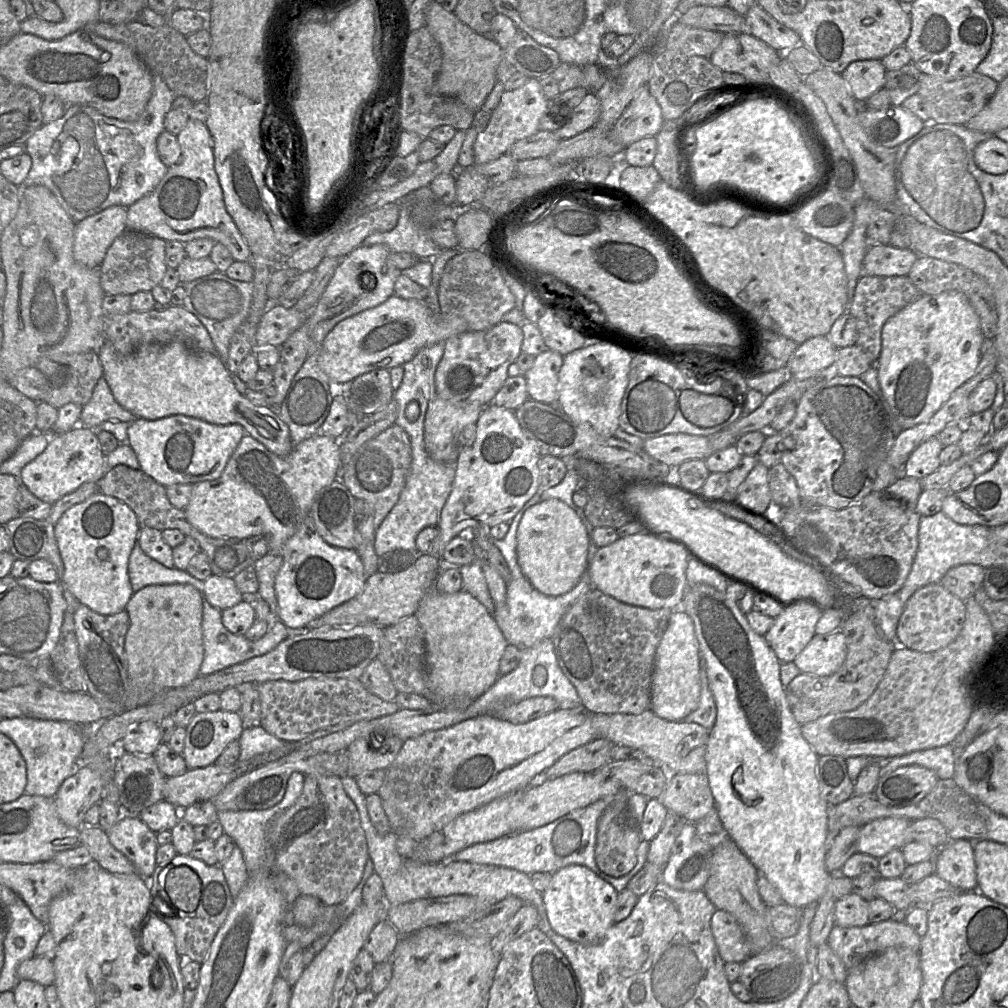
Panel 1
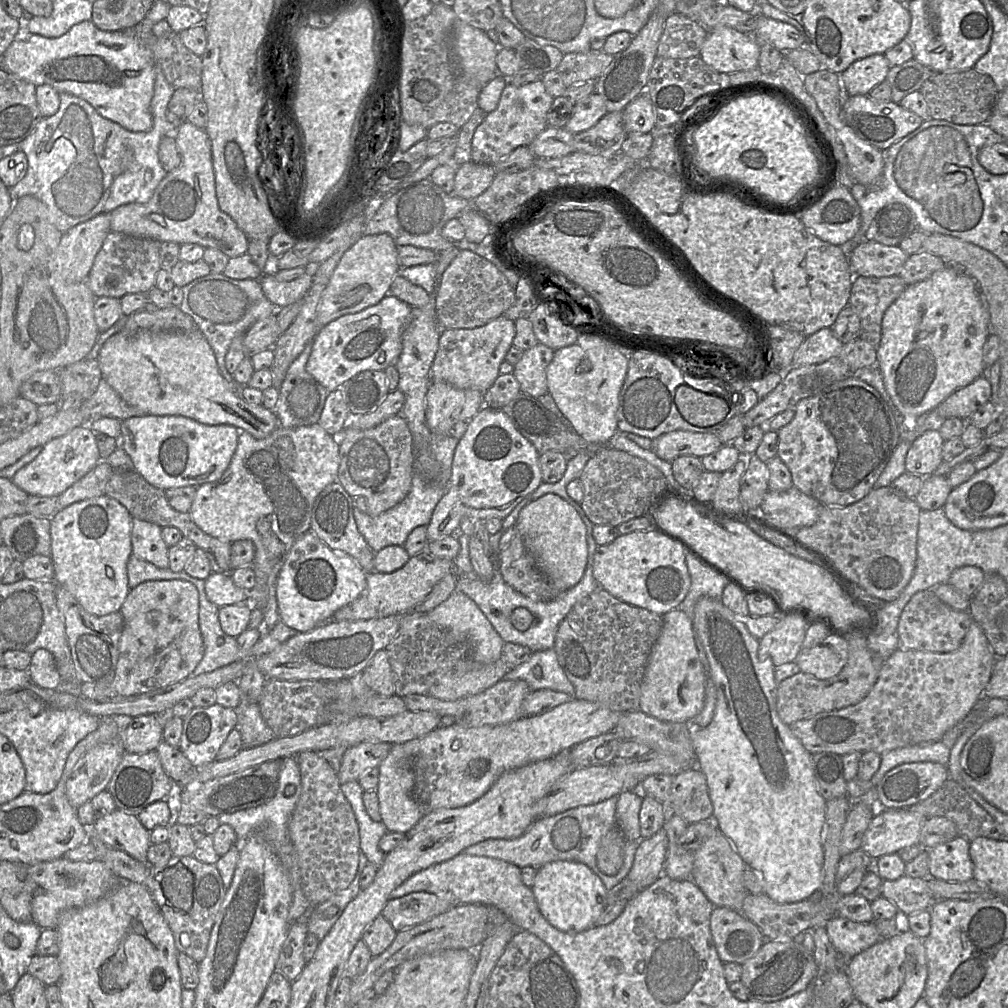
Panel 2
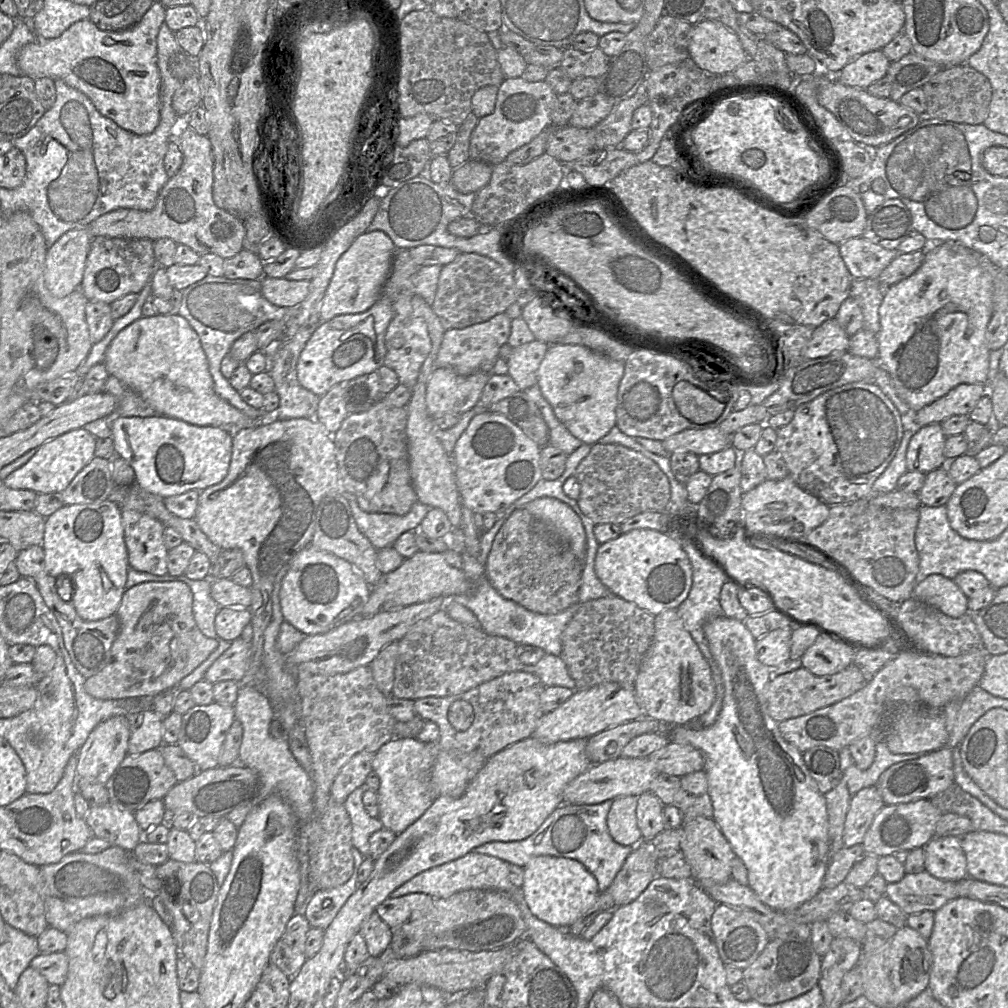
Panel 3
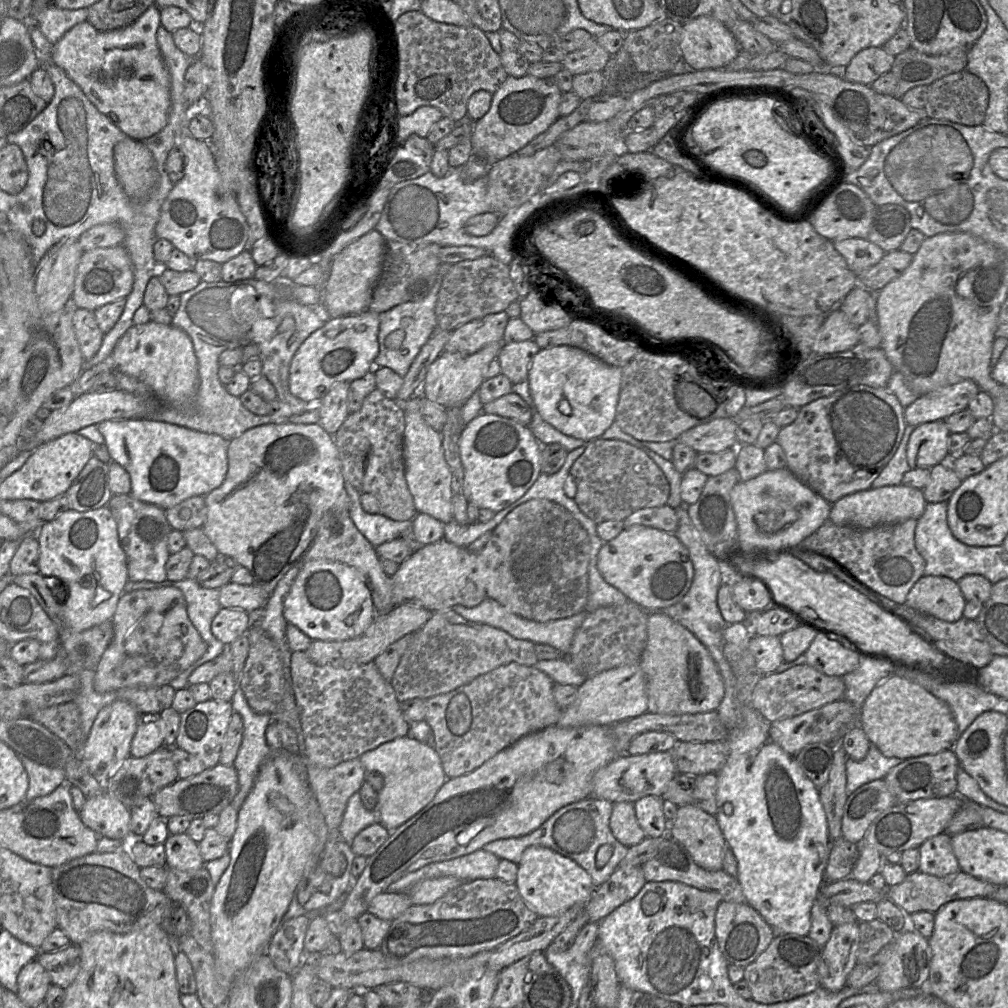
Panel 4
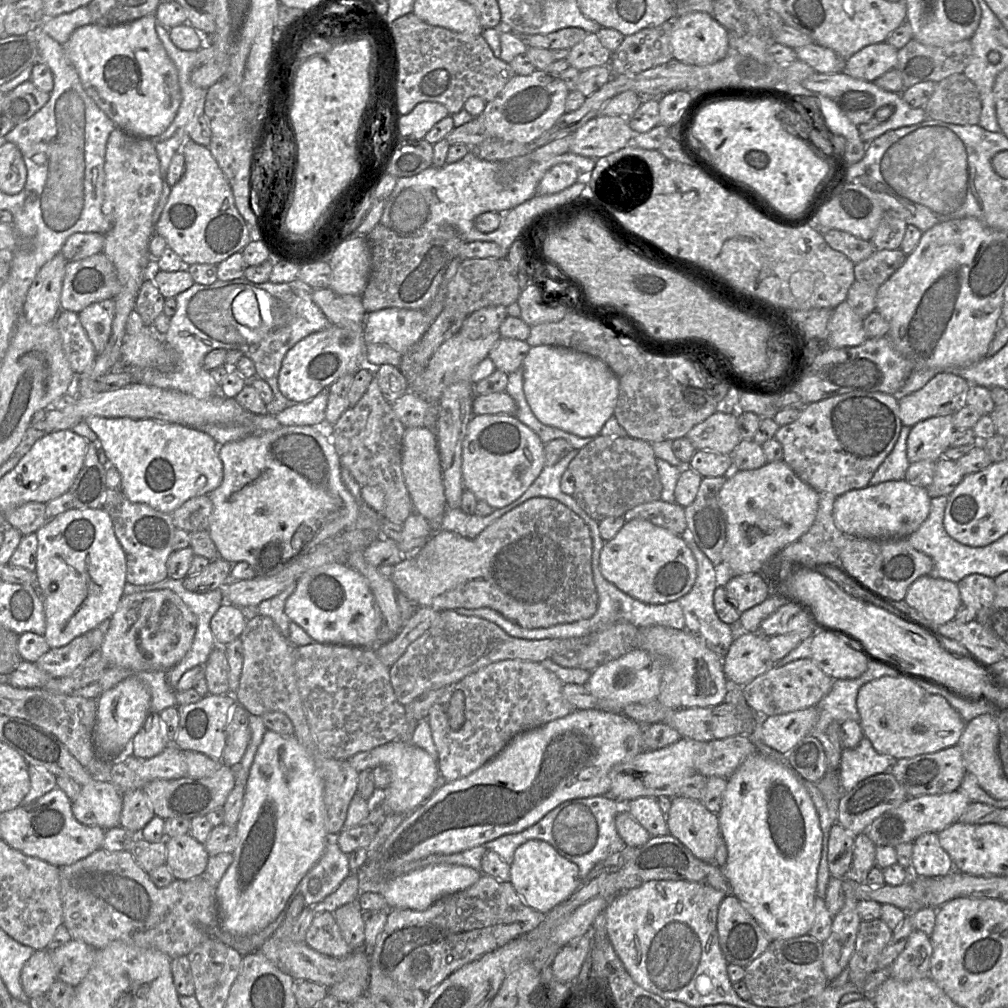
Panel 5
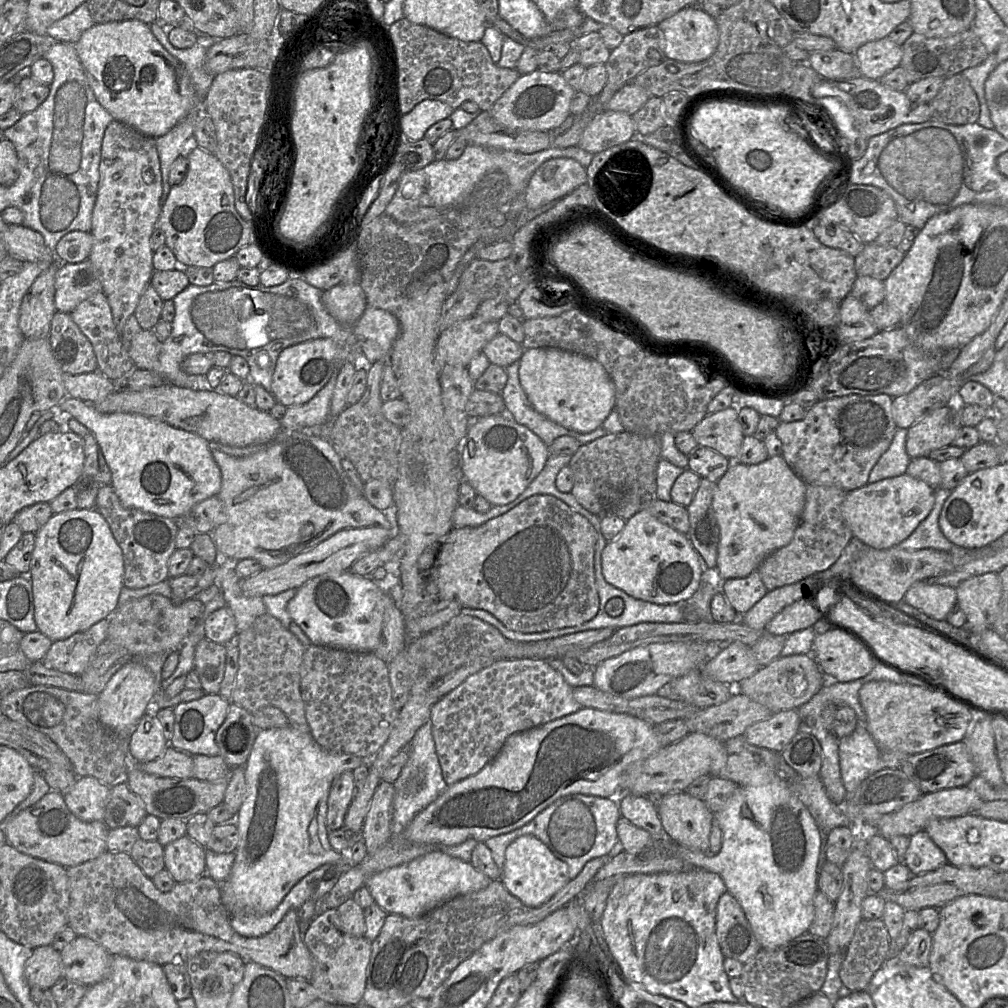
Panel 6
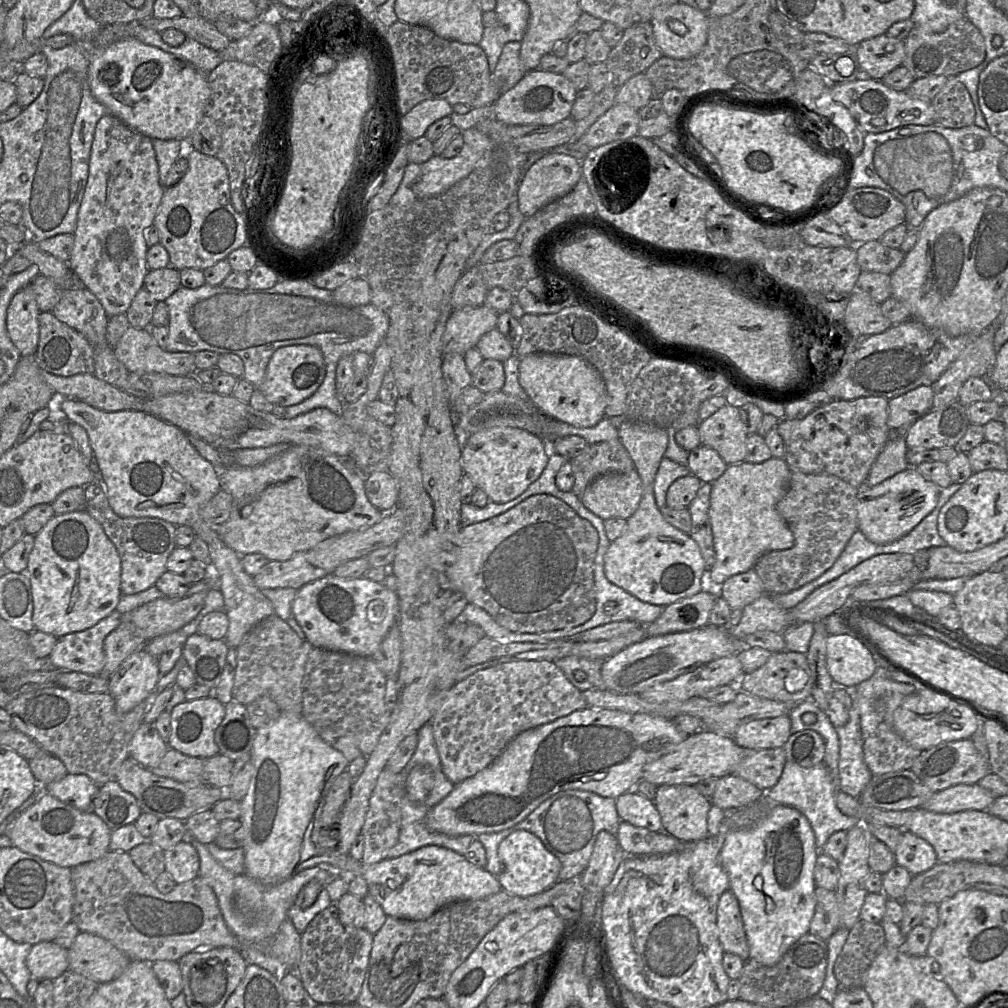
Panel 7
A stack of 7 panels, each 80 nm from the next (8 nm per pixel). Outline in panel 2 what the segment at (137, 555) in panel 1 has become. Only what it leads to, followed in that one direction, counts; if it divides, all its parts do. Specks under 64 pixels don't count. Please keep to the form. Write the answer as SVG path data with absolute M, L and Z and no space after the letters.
M133 554L130 556L127 564L128 585L130 589L139 584L150 580L191 580L193 577L188 575L184 570L173 572L169 568L158 568L154 564L137 558Z

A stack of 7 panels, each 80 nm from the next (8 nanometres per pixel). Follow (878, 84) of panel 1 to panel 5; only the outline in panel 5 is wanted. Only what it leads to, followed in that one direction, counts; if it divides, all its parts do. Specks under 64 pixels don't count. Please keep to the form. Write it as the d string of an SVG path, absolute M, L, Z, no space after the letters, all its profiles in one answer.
M887 41L868 45L847 61L844 73L853 78L876 81L889 70L896 68L899 49Z

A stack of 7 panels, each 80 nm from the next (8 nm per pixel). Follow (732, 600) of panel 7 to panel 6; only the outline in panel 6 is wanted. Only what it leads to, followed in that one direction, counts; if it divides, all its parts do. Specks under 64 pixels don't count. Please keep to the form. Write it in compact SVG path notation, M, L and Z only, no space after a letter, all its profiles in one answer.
M757 570L746 577L726 579L722 588L726 600L739 614L750 610L767 592Z

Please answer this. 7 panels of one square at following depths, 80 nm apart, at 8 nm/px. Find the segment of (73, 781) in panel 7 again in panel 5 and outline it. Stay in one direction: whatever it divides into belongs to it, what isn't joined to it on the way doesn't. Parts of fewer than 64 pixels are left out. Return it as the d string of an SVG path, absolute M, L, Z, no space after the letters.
M92 779L81 786L79 797L71 805L74 817L87 826L99 826L105 830L120 825L122 794L113 783L107 780Z

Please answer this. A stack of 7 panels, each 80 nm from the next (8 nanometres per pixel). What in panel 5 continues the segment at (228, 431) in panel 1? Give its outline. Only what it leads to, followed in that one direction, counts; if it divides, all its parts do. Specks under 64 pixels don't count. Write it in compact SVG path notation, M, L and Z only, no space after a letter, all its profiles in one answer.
M89 416L84 422L95 432L107 458L119 471L120 490L132 502L145 503L171 514L187 500L208 495L223 480L219 444L198 429L129 417Z

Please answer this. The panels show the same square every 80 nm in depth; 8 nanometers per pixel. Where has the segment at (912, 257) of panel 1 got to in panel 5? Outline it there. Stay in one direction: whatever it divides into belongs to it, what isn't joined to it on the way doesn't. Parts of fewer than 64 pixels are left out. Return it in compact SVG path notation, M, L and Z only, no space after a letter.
M837 229L826 231L823 237L832 249L846 255L854 264L868 258L876 250L870 240Z

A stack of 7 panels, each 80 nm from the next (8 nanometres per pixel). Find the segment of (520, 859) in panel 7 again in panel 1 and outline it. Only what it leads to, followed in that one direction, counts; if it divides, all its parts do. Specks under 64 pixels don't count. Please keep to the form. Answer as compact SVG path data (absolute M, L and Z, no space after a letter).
M568 865L552 874L548 888L542 893L546 915L552 929L561 936L583 944L599 943L615 924L618 892L591 869L583 865Z

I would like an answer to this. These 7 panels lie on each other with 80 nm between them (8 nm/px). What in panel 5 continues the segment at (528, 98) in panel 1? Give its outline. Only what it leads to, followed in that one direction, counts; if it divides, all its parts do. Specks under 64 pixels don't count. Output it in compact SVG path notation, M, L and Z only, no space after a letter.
M535 69L530 75L515 75L492 101L487 102L482 113L482 122L490 136L529 144L566 113L565 103L569 92L559 74Z

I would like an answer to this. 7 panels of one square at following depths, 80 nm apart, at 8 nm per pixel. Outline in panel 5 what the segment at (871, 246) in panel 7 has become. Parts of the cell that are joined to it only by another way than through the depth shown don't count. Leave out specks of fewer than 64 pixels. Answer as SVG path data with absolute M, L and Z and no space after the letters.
M900 248L875 250L868 258L854 265L855 280L880 286L902 266L906 256Z

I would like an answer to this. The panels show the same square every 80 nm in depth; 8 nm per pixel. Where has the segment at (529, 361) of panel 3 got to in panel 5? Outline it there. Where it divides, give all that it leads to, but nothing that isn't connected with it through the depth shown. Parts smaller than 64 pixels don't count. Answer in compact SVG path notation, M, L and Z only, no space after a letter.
M501 337L489 351L488 357L496 369L510 374L522 367L530 348L526 341Z

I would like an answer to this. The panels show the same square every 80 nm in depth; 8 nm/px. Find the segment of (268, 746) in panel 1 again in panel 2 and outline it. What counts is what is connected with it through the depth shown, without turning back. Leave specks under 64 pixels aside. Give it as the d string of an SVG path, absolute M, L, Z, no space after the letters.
M241 693L241 700L235 711L238 718L236 727L241 733L243 748L260 746L279 738L275 737L263 719L258 702L245 699Z

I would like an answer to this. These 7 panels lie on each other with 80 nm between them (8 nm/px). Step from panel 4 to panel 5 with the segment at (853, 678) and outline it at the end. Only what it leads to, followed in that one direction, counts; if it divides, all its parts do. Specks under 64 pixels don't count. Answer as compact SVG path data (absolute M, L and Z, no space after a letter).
M868 660L866 671L854 679L838 679L833 680L830 691L818 702L816 708L818 710L818 720L810 731L810 735L817 738L824 747L827 758L827 772L839 771L841 753L836 751L830 738L825 733L825 729L831 721L837 722L839 729L847 720L860 721L860 714L856 705L856 698L861 686L869 681L879 679L883 676L896 677L898 673L880 663Z

